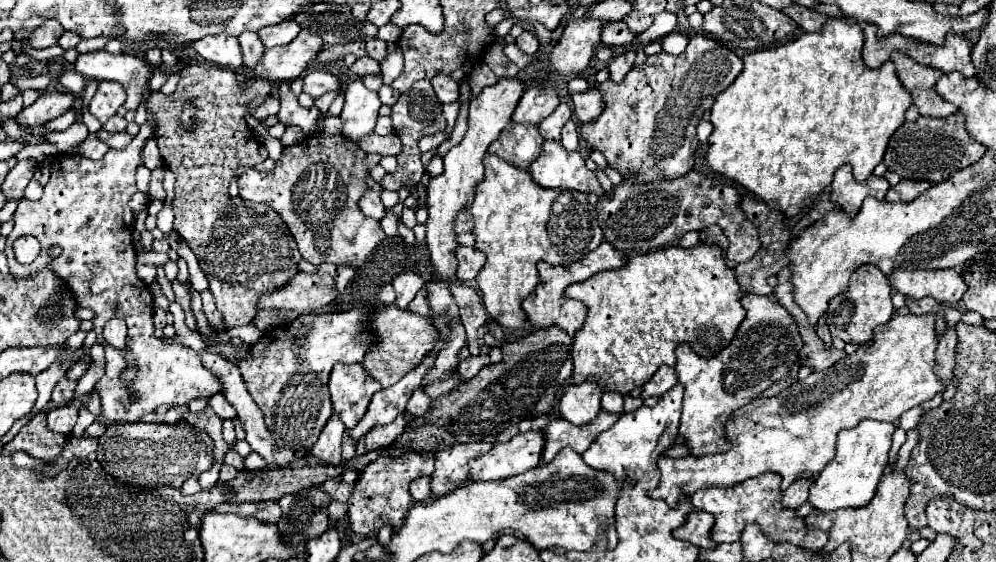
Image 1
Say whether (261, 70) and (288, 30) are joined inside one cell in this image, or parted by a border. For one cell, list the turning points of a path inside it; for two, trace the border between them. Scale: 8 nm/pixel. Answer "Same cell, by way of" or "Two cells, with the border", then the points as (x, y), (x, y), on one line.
Two cells, with the border (266, 49), (288, 45), (301, 33), (302, 28)

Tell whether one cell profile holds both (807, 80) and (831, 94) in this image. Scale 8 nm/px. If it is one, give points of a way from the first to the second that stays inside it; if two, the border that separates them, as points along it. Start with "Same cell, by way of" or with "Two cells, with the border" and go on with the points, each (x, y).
Same cell, by way of (821, 83)

